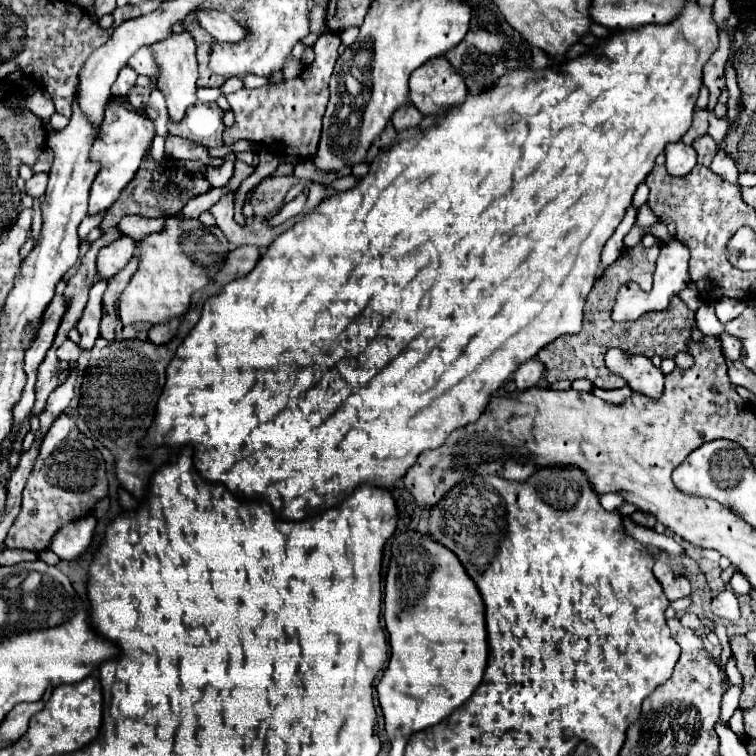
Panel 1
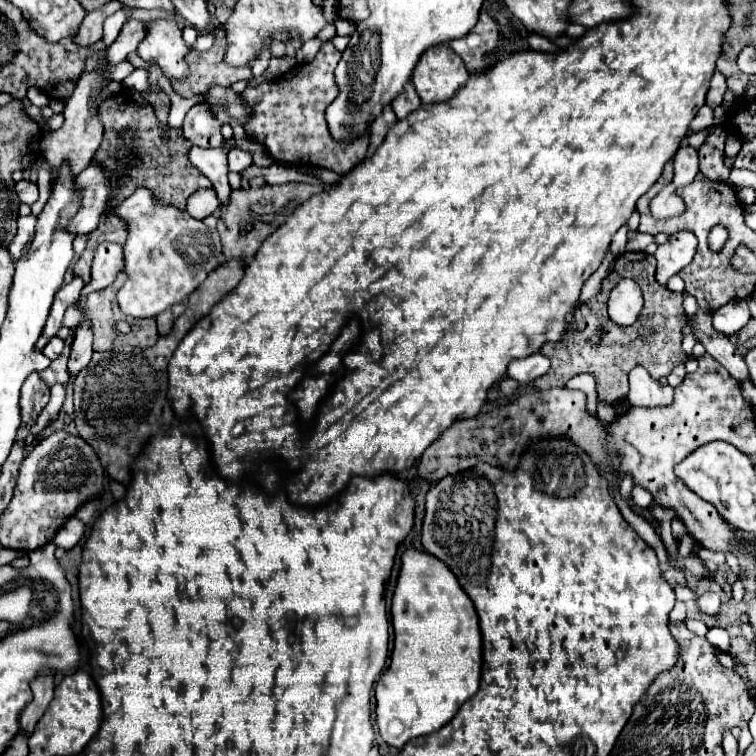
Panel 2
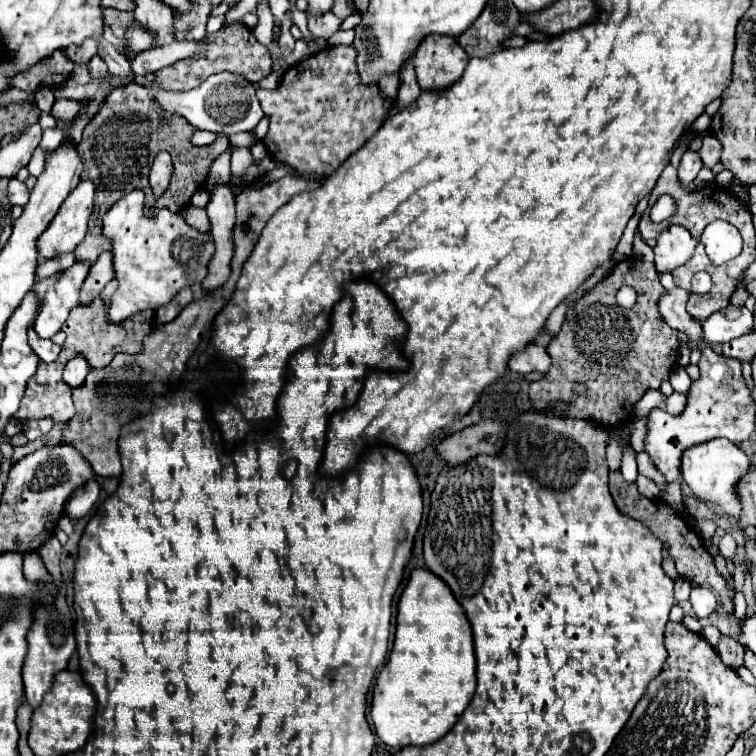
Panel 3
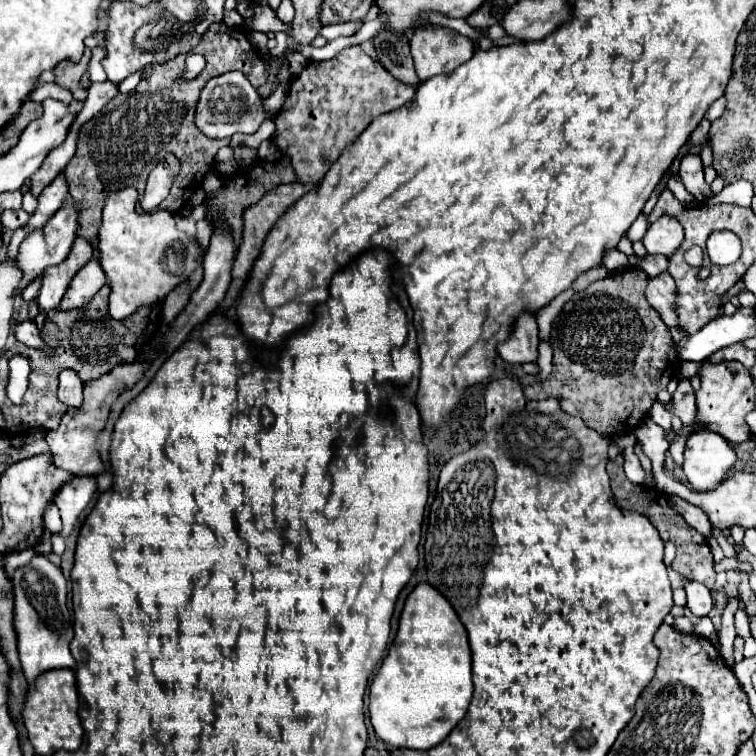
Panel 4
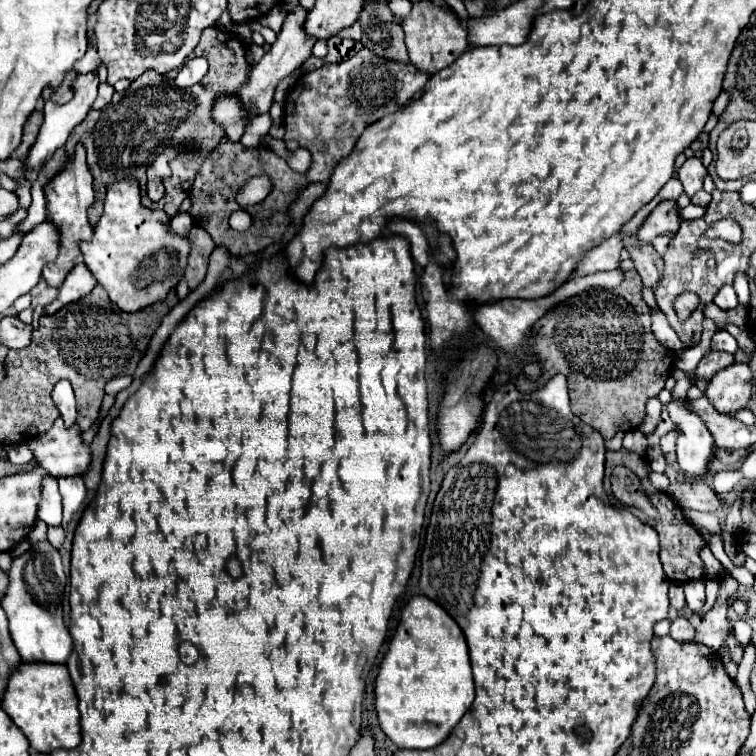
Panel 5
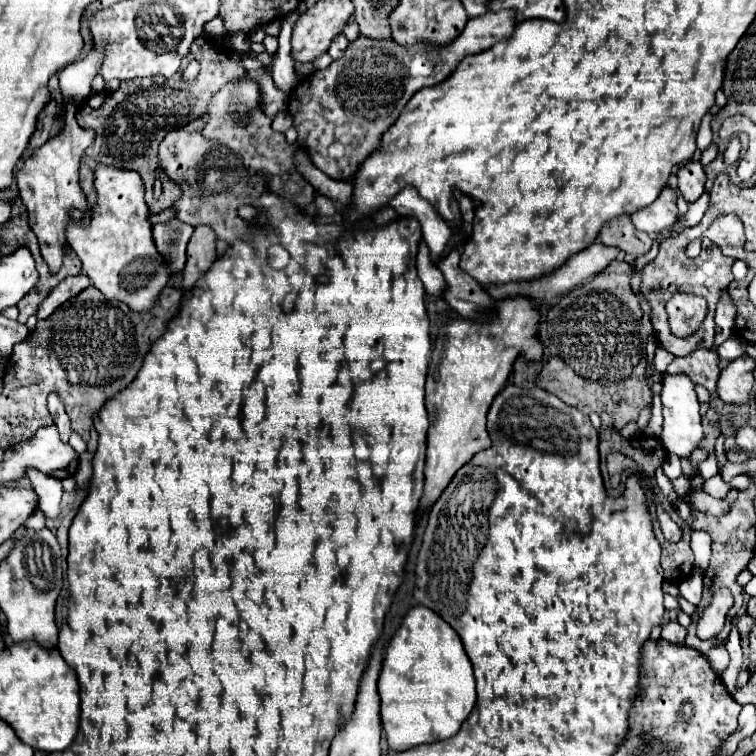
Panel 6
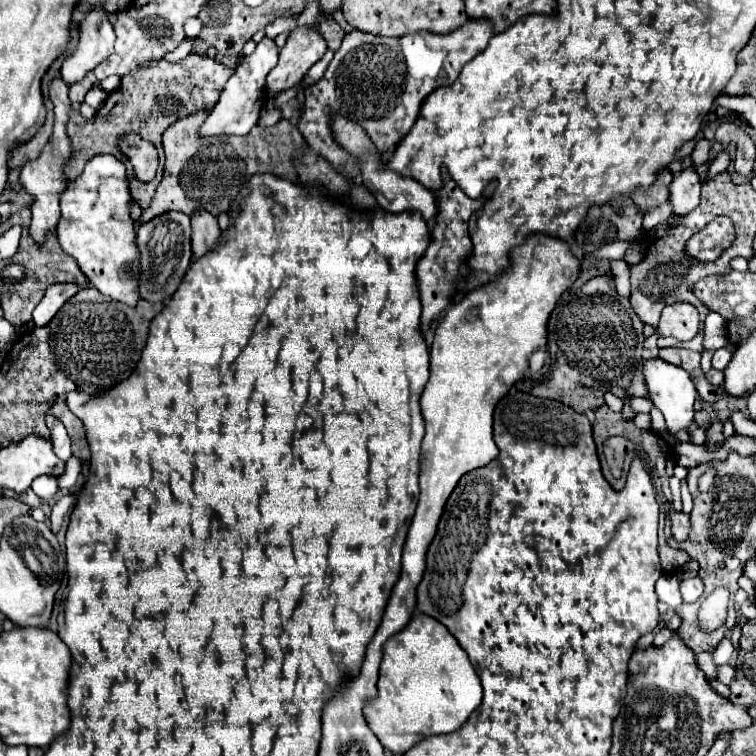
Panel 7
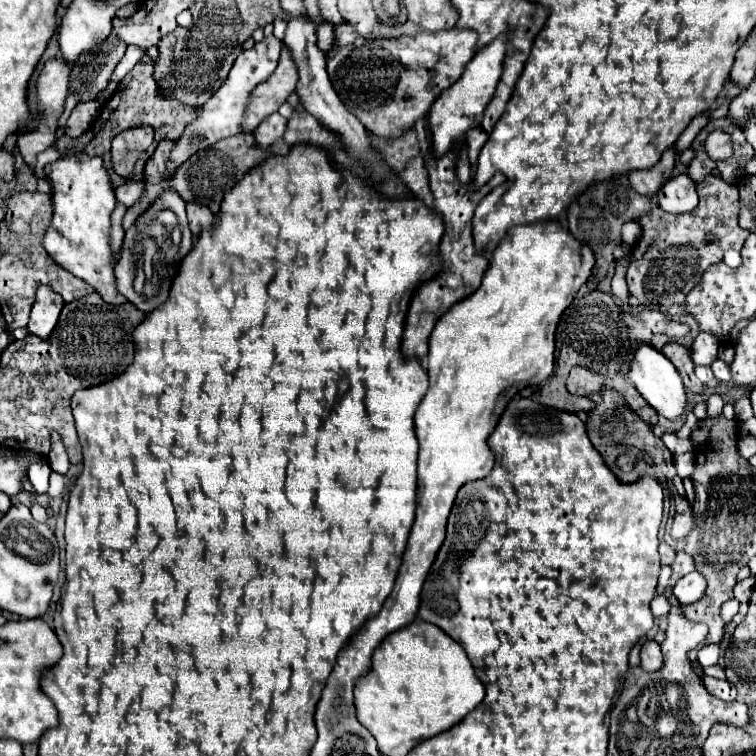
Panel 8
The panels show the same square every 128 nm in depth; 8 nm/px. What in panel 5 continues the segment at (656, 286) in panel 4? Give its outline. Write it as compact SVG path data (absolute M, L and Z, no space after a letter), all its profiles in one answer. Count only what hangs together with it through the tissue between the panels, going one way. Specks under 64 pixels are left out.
M630 236L624 240L630 258L634 260L634 266L642 278L642 284L646 288L654 288L656 282L662 280L662 272L664 272L664 260L654 252L652 244L644 244L640 240L636 240L636 236Z

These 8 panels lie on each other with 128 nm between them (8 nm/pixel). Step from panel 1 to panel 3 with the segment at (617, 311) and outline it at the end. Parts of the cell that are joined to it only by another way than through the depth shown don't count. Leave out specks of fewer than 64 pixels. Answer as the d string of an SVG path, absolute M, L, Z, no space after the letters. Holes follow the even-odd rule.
M670 226L656 238L654 246L654 264L660 274L672 272L674 268L686 264L698 246L698 238L694 238L684 226ZM622 286L616 294L616 304L620 308L626 308L626 310L632 310L636 306L636 290L630 288L630 286Z

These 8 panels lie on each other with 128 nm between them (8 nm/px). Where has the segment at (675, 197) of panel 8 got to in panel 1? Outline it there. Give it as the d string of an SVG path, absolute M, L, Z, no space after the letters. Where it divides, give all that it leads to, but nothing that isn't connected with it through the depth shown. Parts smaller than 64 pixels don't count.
M682 142L668 144L664 154L666 154L666 170L668 170L670 176L684 176L696 164L696 152L694 152L694 148L686 146Z

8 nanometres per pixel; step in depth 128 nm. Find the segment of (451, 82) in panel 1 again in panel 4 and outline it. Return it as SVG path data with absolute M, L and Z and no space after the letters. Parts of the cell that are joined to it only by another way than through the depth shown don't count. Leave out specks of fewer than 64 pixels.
M424 26L424 30L414 32L410 50L416 74L424 82L432 76L450 74L460 64L468 62L474 54L474 42L450 28Z

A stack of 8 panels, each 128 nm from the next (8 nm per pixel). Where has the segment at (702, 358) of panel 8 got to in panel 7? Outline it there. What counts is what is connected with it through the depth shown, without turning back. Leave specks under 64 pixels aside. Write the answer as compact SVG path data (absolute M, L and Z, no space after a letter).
M710 312L704 320L704 348L718 350L720 346L726 346L726 344L728 344L726 320L720 318L720 314Z

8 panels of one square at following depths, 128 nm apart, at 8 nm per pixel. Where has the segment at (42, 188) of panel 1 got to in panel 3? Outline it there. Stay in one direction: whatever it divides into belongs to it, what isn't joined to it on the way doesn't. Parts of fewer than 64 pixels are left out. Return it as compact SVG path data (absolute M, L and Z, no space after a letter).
M12 178L10 184L8 184L8 196L10 196L10 202L12 202L12 204L26 206L28 196L30 196L30 190L26 188L24 182L20 182L18 178Z

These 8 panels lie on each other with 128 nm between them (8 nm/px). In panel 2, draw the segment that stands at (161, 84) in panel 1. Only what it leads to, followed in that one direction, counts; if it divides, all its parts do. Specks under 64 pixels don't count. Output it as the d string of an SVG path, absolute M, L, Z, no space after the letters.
M172 20L148 22L148 38L144 38L144 42L140 42L140 46L138 46L138 56L144 62L156 62L156 66L160 66L160 70L164 72L164 76L168 80L180 80L190 74L190 66L186 62L188 52L190 52L190 48L182 40L182 30Z

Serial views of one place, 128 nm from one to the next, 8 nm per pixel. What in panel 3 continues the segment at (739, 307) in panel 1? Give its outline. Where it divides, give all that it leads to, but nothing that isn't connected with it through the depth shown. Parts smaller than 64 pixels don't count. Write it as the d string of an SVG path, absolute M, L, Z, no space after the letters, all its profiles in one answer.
M728 304L724 310L712 314L710 318L704 320L704 338L708 338L708 342L716 342L716 344L724 344L724 342L730 342L734 338L740 338L744 334L752 332L752 312L748 308L738 308L738 306L732 306Z

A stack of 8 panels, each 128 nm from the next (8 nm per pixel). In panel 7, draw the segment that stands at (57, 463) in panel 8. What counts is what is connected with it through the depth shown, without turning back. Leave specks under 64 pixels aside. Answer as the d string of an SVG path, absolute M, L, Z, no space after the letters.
M52 412L46 414L46 424L50 428L50 438L54 442L54 450L56 450L56 456L60 456L60 460L68 460L72 456L72 450L70 450L70 438L68 438L68 432L62 424L62 420L58 416L54 416Z

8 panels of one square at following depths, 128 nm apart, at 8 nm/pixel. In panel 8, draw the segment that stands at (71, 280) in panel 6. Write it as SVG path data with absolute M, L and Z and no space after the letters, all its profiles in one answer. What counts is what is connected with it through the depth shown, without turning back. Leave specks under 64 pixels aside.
M40 286L40 290L36 292L36 302L32 306L28 330L32 334L38 334L40 338L48 338L58 322L62 306L64 300L56 290L52 290L50 286Z

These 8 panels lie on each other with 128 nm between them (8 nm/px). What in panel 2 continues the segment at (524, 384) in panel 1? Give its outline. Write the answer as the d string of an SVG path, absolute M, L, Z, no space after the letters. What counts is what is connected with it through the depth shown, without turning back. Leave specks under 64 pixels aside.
M538 352L538 354L526 356L526 358L512 360L510 366L508 366L508 376L510 376L512 380L520 382L520 384L530 384L530 382L534 382L536 378L540 378L542 374L546 374L548 368L550 368L548 358Z

